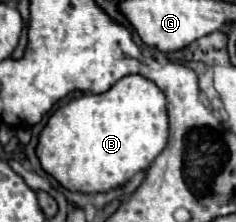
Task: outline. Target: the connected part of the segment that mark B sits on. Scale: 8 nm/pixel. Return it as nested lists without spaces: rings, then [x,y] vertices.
[[[139,74],[125,76],[117,80],[103,94],[85,94],[71,100],[67,106],[57,108],[47,126],[43,128],[37,144],[37,156],[45,172],[49,172],[63,188],[73,192],[109,192],[117,186],[129,182],[137,172],[147,170],[159,152],[167,146],[169,126],[167,126],[167,108],[165,94],[147,78]]]

